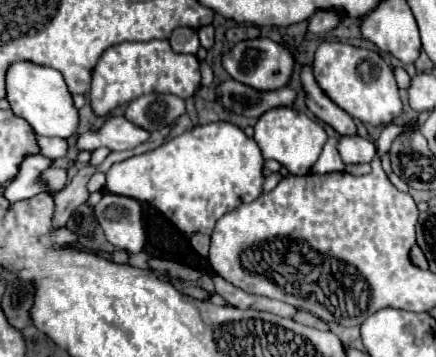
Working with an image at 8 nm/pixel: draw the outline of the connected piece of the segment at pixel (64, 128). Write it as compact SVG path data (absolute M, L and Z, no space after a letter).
M13 62L5 72L7 82L7 100L15 116L27 120L27 124L41 136L59 136L69 138L77 132L77 110L73 106L71 94L63 76L49 66L39 66L33 62Z

